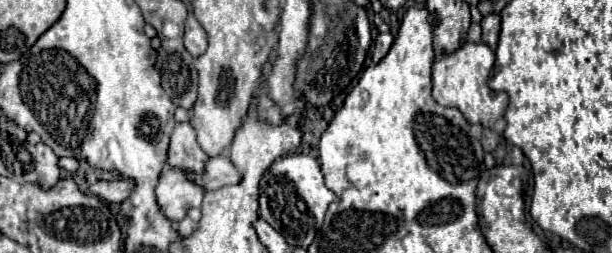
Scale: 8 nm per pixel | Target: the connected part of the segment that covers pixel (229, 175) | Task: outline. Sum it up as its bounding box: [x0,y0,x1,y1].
[191,155,241,189]

